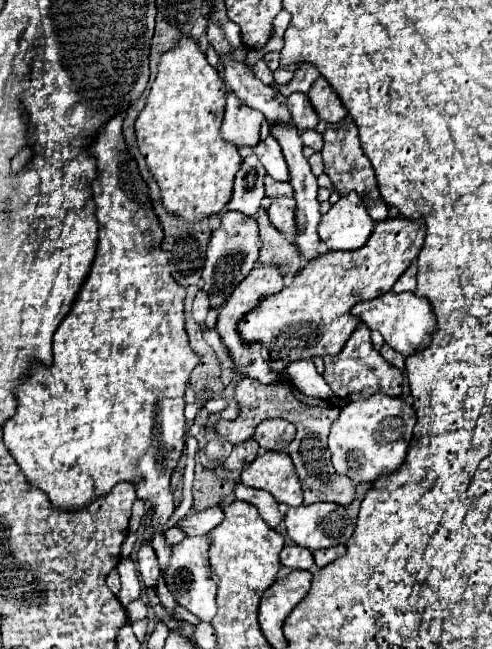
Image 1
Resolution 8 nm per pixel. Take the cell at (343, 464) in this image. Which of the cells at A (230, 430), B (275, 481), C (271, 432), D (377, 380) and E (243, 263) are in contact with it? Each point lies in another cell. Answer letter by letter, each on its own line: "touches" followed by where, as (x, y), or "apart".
A: touches (330, 453)
B: apart
C: apart
D: touches (372, 395)
E: apart

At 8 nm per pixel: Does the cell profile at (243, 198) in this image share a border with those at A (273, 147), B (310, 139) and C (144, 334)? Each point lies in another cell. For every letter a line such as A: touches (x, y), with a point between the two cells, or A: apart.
A: touches (261, 162)
B: apart
C: apart

